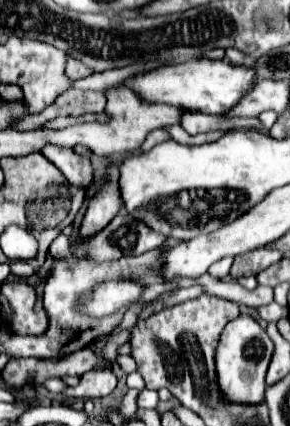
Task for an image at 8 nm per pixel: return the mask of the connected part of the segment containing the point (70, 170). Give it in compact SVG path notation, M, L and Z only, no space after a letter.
M53 143L43 145L41 155L47 157L67 177L67 181L71 181L73 185L81 185L81 187L91 185L93 169L91 169L91 161L87 157L77 155L69 147L59 147Z

